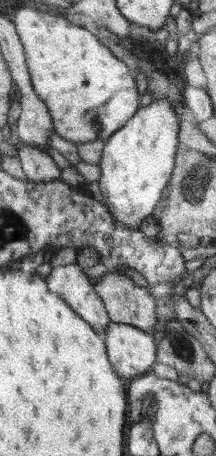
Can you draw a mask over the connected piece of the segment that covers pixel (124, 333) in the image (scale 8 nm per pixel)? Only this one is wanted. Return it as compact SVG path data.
M109 322L105 343L113 371L124 381L142 376L156 361L153 335L125 323Z

